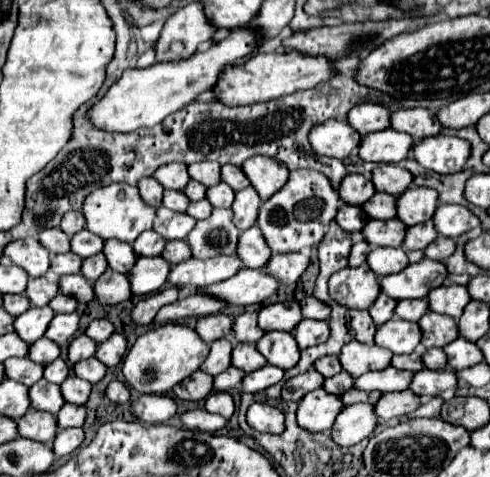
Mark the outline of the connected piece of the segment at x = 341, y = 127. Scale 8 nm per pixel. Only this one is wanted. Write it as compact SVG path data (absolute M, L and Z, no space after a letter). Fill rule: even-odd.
M329 119L311 129L309 141L317 155L347 159L361 145L361 135L351 125Z

